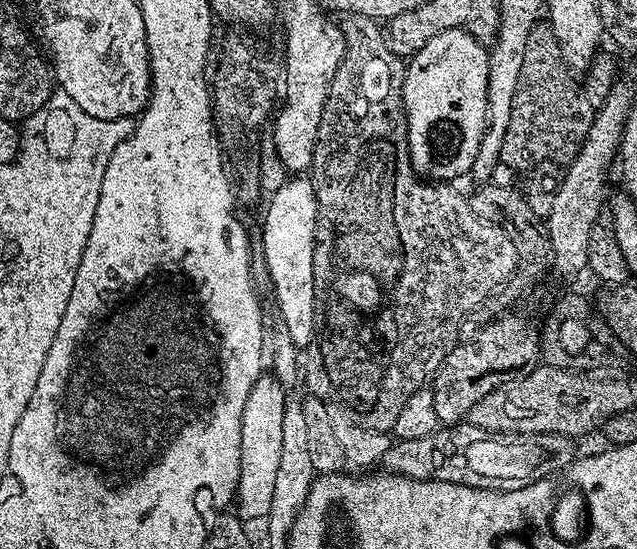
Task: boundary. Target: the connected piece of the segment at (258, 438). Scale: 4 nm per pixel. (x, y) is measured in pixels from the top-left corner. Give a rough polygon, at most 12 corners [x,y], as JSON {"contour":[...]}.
{"contour":[[263,374],[241,424],[235,504],[245,522],[272,506],[286,387]]}

